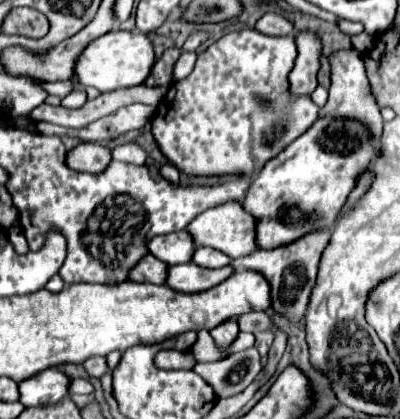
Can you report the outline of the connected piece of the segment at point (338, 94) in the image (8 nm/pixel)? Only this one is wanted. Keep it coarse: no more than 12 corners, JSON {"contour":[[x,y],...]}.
{"contour":[[361,52],[329,56],[329,100],[319,116],[345,116],[381,136]]}

